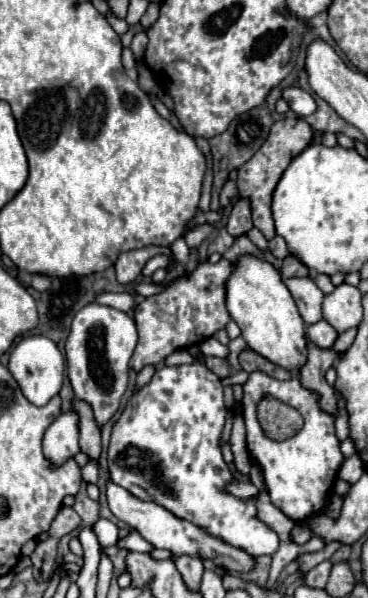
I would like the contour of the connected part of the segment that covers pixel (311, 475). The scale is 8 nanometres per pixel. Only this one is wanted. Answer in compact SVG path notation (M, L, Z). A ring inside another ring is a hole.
M255 371L243 385L243 417L247 425L249 457L263 473L263 481L271 503L295 523L319 515L327 507L329 497L333 495L337 473L341 469L341 463L345 461L339 449L339 439L335 435L335 415L319 407L319 393L303 387L299 377L293 377L289 381L279 381L267 377L267 373ZM247 395L249 395L249 405L247 405ZM265 395L275 397L277 401L297 409L303 415L305 425L297 435L283 441L275 441L263 433L257 419L257 405Z

